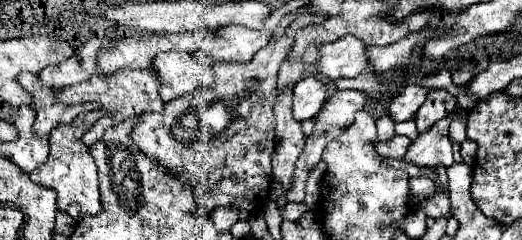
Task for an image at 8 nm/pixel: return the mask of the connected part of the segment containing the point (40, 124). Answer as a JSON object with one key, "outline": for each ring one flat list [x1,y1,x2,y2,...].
{"outline":[[22,73,20,85,34,97,34,109,38,111,38,117,34,123,36,133,46,135,50,133,50,129,54,129,54,125,64,123,64,111,68,107,58,101,54,89,50,89,48,85,42,85,38,75]]}

